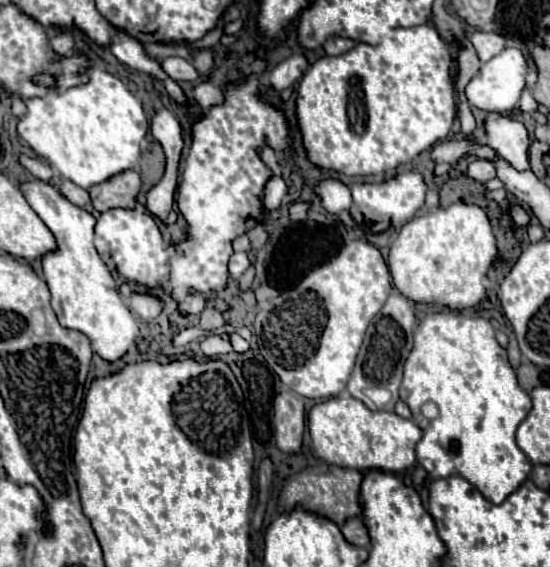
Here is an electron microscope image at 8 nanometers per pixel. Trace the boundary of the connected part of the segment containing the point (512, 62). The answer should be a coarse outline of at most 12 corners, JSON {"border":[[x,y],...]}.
{"border":[[507,47],[481,65],[469,103],[509,115],[519,107],[529,57]]}

